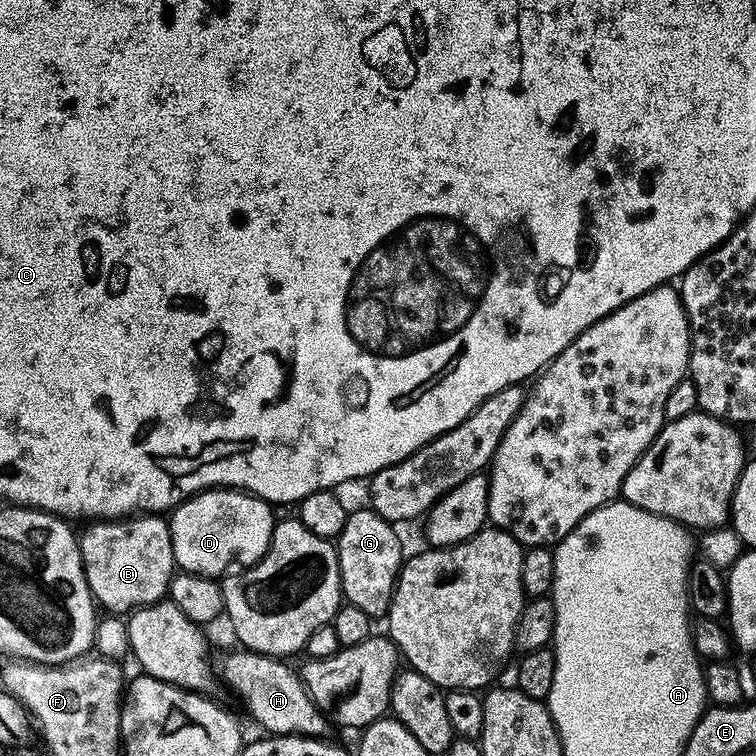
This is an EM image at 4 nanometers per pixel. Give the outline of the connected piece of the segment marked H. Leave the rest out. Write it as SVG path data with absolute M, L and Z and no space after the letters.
M239 650L232 652L224 661L218 664L218 672L224 675L228 688L237 692L244 699L248 712L265 728L269 737L306 736L309 738L324 738L329 734L329 721L323 712L316 707L308 695L304 681L287 668L285 661L270 656L260 656L256 652Z

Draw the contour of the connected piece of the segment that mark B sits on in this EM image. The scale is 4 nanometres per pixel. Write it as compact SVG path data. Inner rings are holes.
M141 514L135 518L96 522L80 540L82 566L86 570L92 596L101 609L108 614L131 614L140 608L161 603L169 595L174 577L177 575L172 541L172 525L163 515Z

